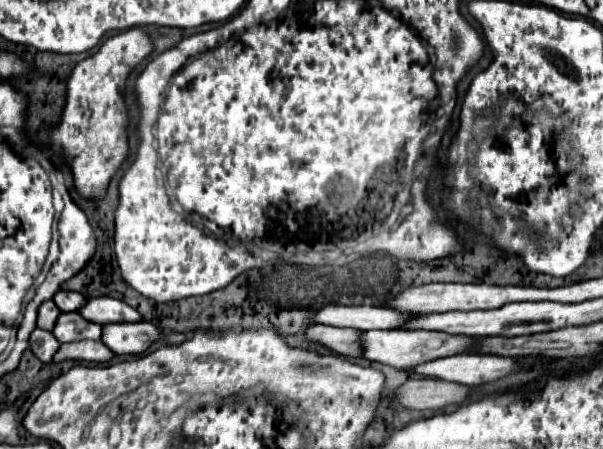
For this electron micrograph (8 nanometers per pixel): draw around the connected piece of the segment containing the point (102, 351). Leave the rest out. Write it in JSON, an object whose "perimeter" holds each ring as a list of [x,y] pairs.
{"perimeter":[[[78,340],[78,342],[70,342],[70,344],[62,344],[58,348],[58,352],[54,354],[54,362],[62,362],[62,360],[88,360],[88,362],[108,362],[112,358],[112,350],[102,344],[102,342],[94,342],[94,340]]]}

